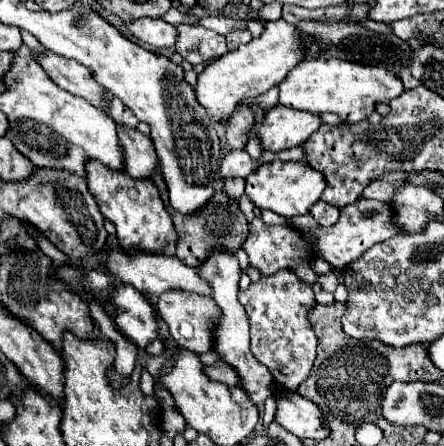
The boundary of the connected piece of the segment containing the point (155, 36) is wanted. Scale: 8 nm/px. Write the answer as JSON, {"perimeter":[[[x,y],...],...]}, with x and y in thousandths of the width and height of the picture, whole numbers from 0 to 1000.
{"perimeter":[[[315,38],[293,52],[279,52],[293,74],[315,87],[320,96],[338,105],[392,105],[396,92],[396,61],[383,52],[369,52],[365,43],[338,43],[338,38]]]}

